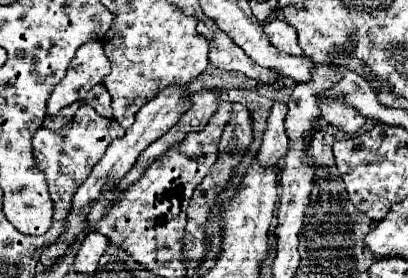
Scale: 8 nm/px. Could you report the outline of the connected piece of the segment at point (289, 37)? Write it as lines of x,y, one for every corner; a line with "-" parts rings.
275,18
275,22
265,22
265,24
263,24
263,30
265,30
265,34
267,34
269,40
271,40
271,44
273,44
277,50
283,50
283,52
287,52
287,54
303,54
303,50
301,50
299,44
297,44
295,28
289,26
285,20

